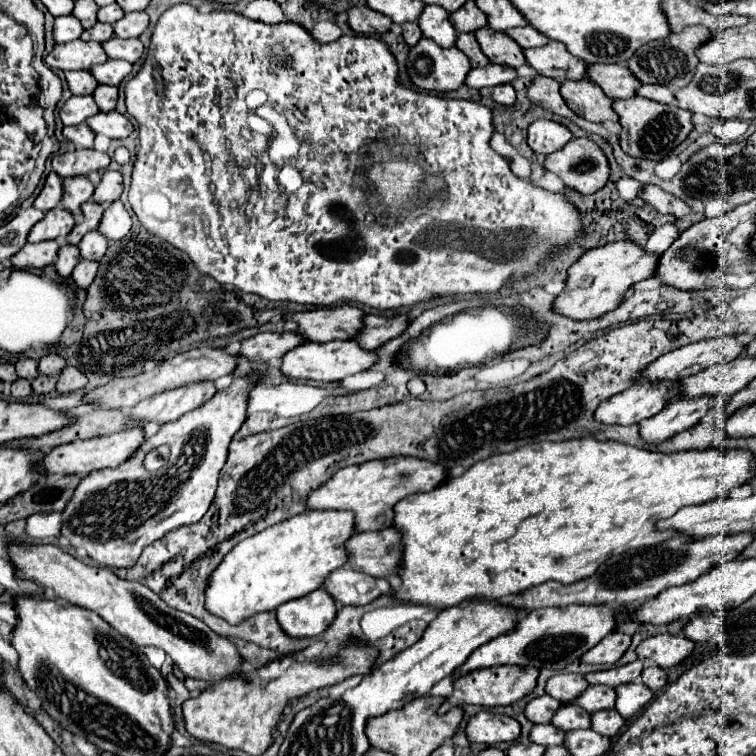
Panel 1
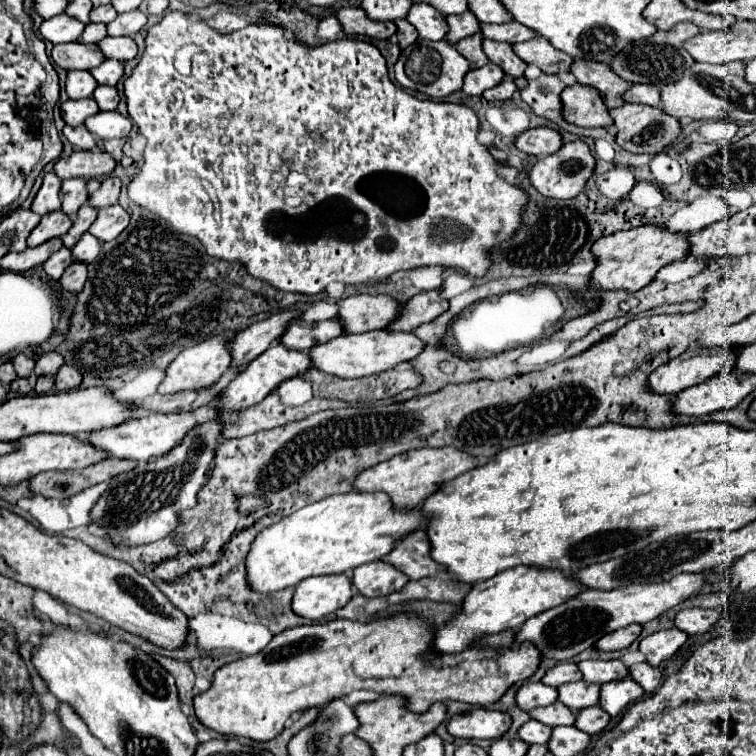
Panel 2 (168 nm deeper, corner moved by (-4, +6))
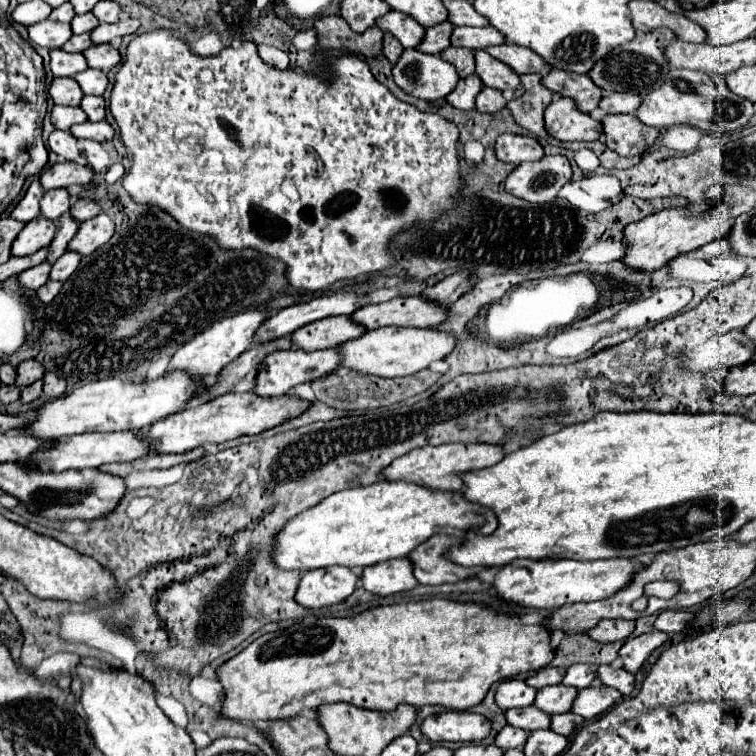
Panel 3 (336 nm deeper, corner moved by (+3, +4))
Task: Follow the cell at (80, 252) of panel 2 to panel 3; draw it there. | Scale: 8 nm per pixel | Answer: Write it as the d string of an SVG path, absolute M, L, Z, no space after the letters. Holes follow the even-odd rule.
M67 250L51 268L51 280L67 280L75 270L77 270L77 264L81 262L81 254L77 252L71 252Z

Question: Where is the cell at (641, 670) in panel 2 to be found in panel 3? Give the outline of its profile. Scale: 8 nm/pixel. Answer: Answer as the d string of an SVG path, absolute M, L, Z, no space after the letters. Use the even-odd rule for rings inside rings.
M599 666L597 668L599 680L611 688L617 688L623 696L629 696L635 690L635 676L627 672L625 668L611 668L611 666Z

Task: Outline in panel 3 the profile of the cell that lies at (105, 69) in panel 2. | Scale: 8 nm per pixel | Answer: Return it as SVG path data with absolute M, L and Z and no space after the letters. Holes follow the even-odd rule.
M87 68L85 72L77 74L75 80L85 94L95 94L95 96L101 96L109 84L107 74L103 70L97 70L97 68Z

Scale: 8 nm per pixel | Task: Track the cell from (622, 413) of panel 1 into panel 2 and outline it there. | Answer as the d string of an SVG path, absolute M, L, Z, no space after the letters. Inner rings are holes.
M688 348L684 354L652 372L650 388L658 394L678 394L722 370L730 372L736 366L736 358L736 352L724 348Z

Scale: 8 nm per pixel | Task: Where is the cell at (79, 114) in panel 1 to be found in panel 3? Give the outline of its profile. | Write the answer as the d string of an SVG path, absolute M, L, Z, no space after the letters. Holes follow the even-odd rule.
M53 106L53 110L51 110L51 122L59 130L69 130L73 124L81 124L85 120L87 120L87 116L79 106L75 106L75 108Z

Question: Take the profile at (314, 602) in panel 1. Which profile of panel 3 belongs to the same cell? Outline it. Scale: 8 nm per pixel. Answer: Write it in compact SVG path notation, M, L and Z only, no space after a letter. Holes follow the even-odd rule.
M345 566L309 570L301 576L295 600L303 608L319 610L343 602L353 590L359 578Z

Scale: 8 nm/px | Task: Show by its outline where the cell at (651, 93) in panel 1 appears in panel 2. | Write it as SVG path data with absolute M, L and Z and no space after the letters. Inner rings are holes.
M636 84L622 94L622 100L644 106L660 106L660 92L652 84Z

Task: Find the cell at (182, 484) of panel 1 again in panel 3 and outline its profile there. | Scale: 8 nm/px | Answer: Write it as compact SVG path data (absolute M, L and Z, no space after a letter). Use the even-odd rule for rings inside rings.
M291 348L291 350L285 350L285 352L271 352L261 362L253 394L265 396L265 398L287 394L289 388L293 388L293 386L297 386L301 382L311 382L315 378L321 378L321 376L329 374L333 368L337 368L337 366L339 366L339 354L337 354L335 348L317 350L317 352L305 352L305 350L297 350L297 348Z

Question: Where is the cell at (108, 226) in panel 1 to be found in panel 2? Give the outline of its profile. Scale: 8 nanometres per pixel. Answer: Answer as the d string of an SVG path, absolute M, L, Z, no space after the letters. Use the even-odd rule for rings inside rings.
M120 204L116 206L108 206L108 208L102 208L98 212L98 218L94 220L94 224L90 226L90 234L94 238L98 238L100 242L110 242L114 240L130 222L130 216L126 210L122 210Z

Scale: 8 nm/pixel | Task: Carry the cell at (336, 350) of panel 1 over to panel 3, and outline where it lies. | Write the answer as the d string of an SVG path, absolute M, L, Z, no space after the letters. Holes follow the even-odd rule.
M387 326L369 330L355 340L347 340L345 344L337 346L341 352L341 368L349 368L355 372L365 372L373 376L409 376L427 368L431 362L445 358L453 350L453 336L437 330L421 330L421 328L401 328L401 326Z

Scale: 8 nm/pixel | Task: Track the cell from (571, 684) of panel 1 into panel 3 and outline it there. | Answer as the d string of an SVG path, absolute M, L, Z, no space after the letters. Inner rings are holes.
M545 666L545 668L541 668L539 672L535 672L531 678L527 678L527 684L539 690L539 688L549 686L549 684L561 684L563 676L565 676L565 668Z

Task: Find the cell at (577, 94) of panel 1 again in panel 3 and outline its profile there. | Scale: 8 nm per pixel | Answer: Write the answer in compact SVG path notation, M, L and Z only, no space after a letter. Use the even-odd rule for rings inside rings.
M555 98L545 110L545 128L547 132L563 142L573 140L597 140L603 134L603 128L589 114L581 112L575 100Z

